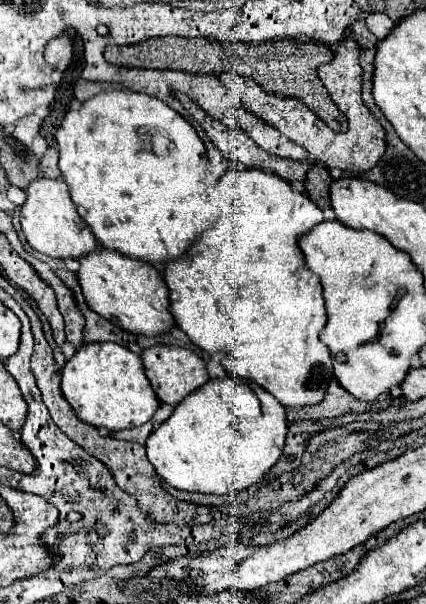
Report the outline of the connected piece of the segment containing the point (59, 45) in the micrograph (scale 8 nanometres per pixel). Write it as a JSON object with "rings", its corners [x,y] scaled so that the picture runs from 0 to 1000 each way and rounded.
{"rings":[[[160,60],[122,63],[108,73],[103,93],[108,93],[108,103],[117,109],[127,109],[131,116],[150,119],[164,109],[164,99],[169,99],[169,70],[164,70],[164,63]]]}

